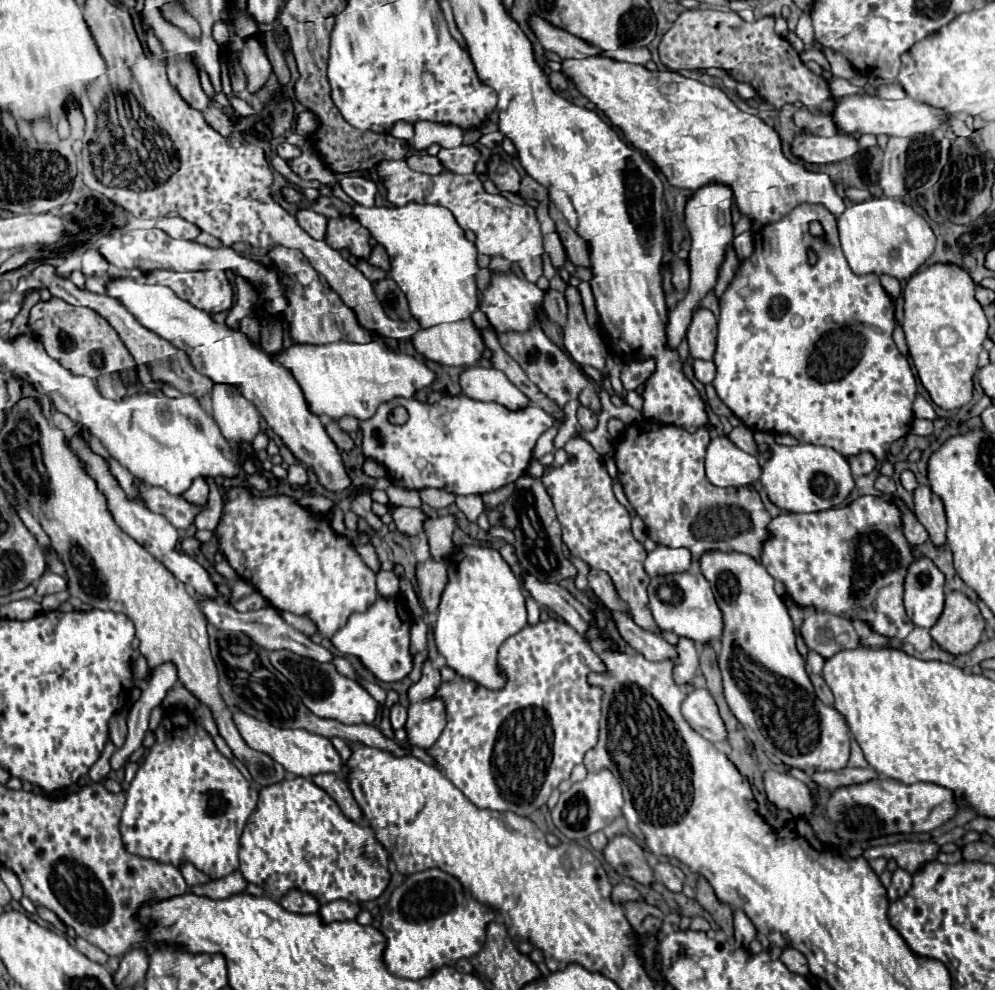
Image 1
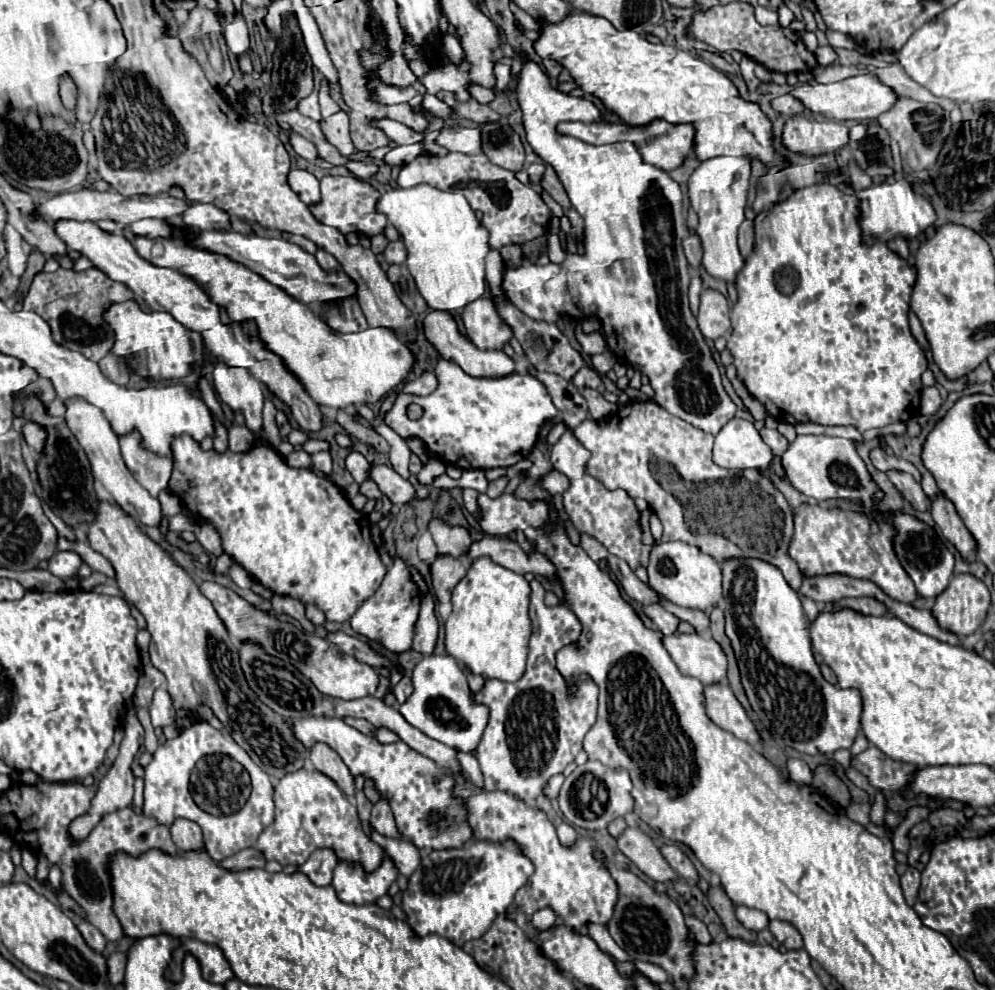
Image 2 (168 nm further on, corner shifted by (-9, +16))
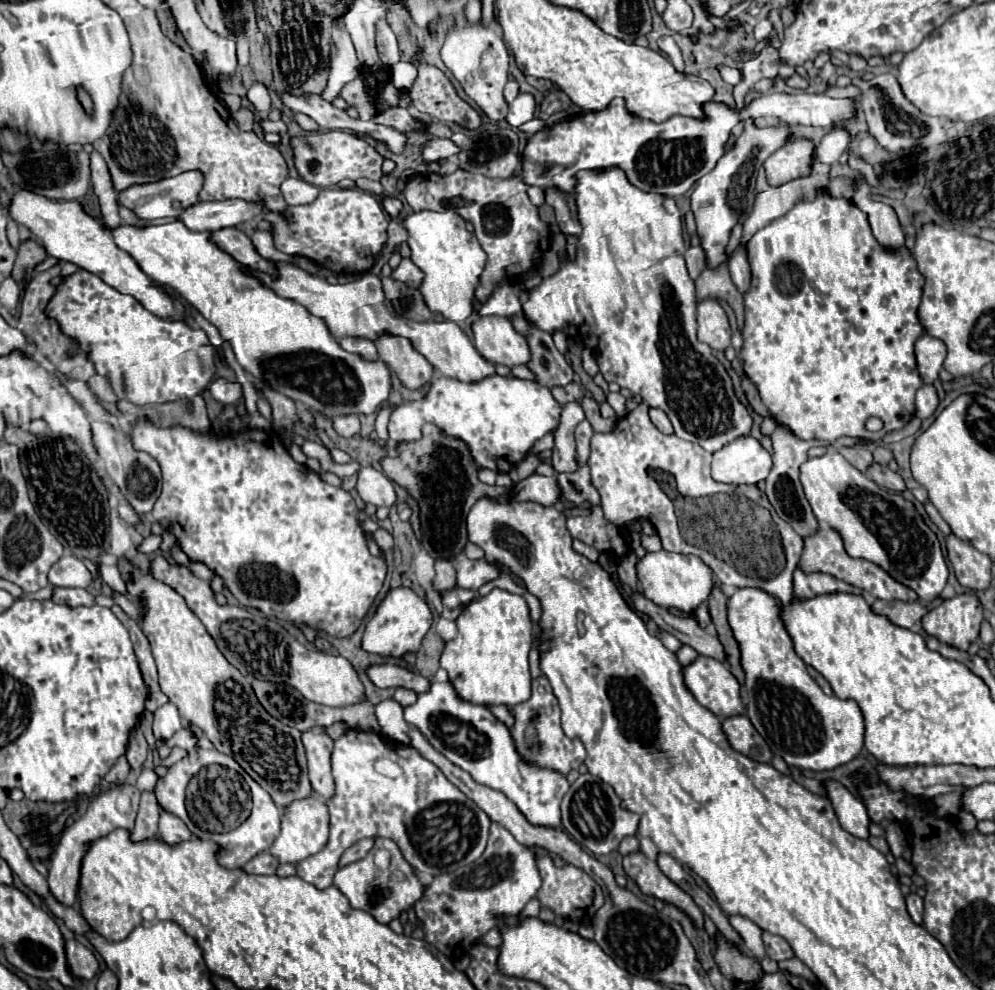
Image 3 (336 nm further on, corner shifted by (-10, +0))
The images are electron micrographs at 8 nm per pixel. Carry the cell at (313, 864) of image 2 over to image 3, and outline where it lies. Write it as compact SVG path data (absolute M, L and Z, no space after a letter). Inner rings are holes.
M347 730L343 736L335 740L333 754L331 754L331 766L333 766L333 780L335 780L335 796L327 800L329 816L331 816L331 830L329 830L329 842L327 846L317 852L315 856L307 856L307 860L301 860L297 864L297 876L305 882L327 888L333 884L333 876L337 872L337 862L341 854L355 842L363 838L391 838L399 850L403 852L405 860L421 874L439 876L445 872L455 872L461 866L467 866L475 862L483 852L489 838L489 826L491 818L473 802L459 792L445 776L431 764L429 760L423 760L419 752L411 746L401 744L389 744L383 738L377 738L377 732L367 730ZM457 826L457 842L451 842L449 830Z

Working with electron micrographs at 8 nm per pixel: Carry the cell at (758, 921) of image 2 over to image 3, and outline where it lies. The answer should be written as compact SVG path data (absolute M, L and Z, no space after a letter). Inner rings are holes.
M731 916L729 922L741 934L745 952L749 952L755 960L761 962L765 958L765 948L763 948L763 942L761 942L761 928L745 916Z

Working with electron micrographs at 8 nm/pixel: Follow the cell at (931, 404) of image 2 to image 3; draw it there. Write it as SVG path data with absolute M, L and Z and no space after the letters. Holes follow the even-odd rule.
M923 384L919 390L917 390L917 396L915 396L915 416L917 418L929 418L935 408L937 408L937 390L933 384Z

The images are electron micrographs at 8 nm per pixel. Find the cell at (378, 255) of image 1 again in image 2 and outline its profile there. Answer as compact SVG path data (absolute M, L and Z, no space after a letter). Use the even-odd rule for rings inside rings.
M400 240L390 242L386 246L386 250L384 250L384 258L386 258L388 264L404 264L404 260L406 260L406 248L404 248L404 244Z

